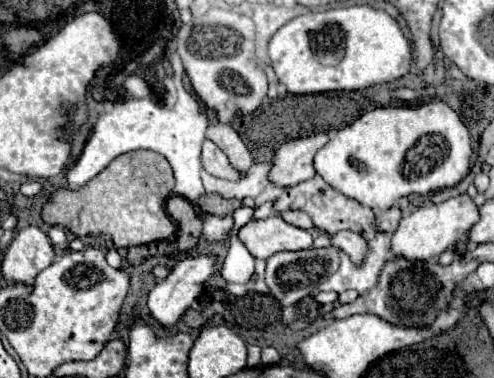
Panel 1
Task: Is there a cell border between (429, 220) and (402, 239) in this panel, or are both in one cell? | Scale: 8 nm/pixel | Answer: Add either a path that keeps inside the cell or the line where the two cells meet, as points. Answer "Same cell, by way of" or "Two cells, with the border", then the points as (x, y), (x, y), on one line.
Same cell, by way of (406, 241)

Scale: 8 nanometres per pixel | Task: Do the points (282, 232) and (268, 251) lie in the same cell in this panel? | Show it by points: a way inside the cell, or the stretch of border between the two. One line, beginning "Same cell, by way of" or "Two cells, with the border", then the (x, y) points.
Same cell, by way of (274, 241)

